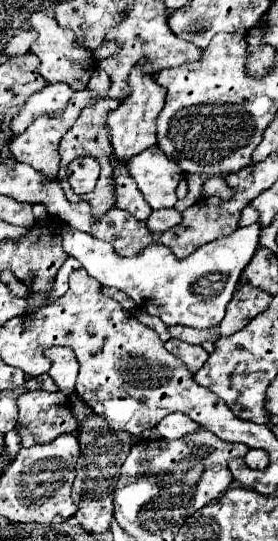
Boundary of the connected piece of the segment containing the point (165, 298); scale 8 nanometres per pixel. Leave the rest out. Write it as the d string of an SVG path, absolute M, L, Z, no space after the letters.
M60 222L60 226L66 254L80 260L84 270L102 286L122 290L136 302L138 308L152 316L158 316L166 326L182 324L192 328L212 328L222 322L226 304L232 300L242 270L256 252L260 236L260 224L256 222L246 228L234 230L230 236L200 246L184 260L178 260L170 248L158 242L146 246L132 258L124 258L116 254L110 242L80 232L66 222Z

